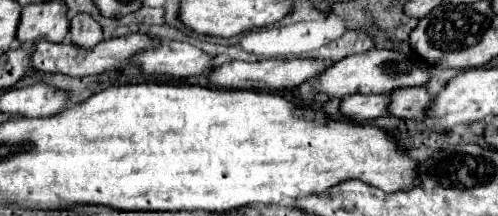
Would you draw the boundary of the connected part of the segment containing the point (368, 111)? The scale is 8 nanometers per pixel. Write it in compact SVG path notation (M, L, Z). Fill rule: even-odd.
M362 94L346 96L340 102L340 114L352 122L368 122L386 112L388 100L390 100L388 96L380 96L380 94L378 96L362 96Z

